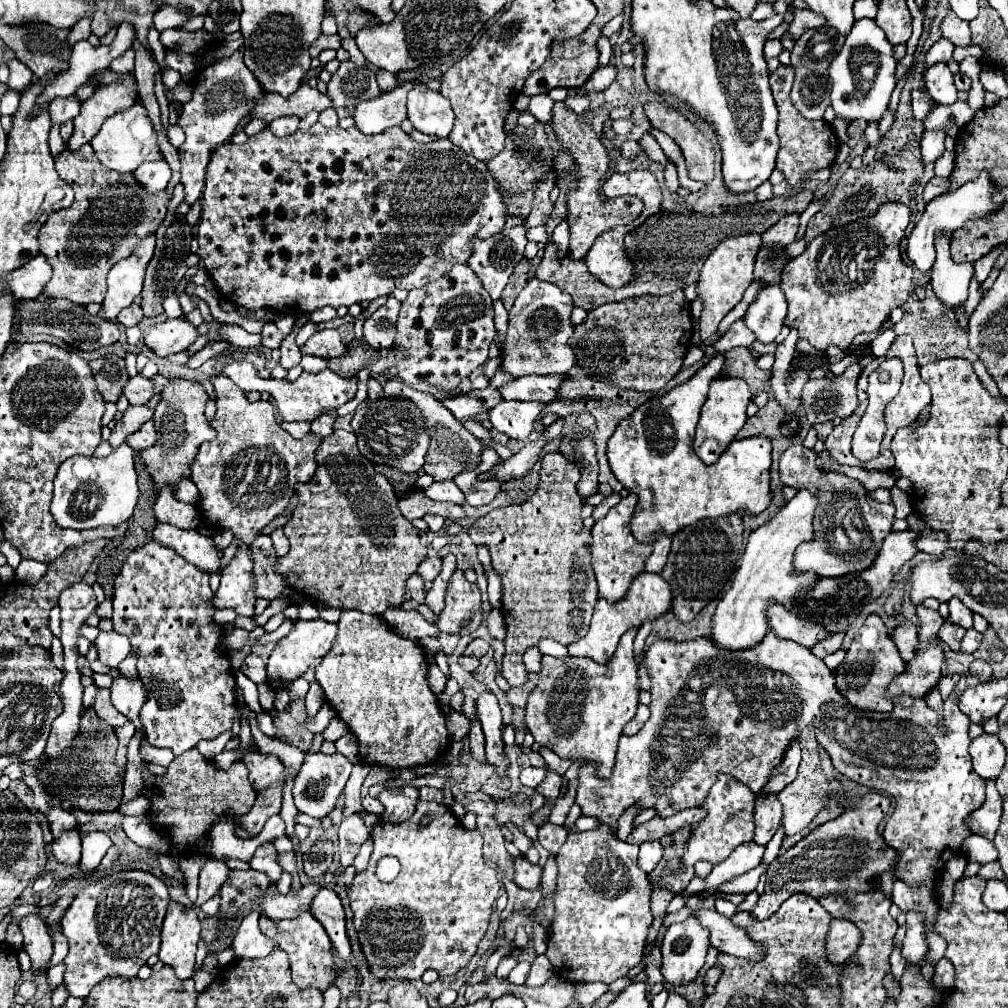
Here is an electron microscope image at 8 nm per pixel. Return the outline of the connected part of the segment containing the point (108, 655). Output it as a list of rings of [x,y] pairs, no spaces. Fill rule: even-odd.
[[[116,630],[100,632],[96,638],[96,648],[98,648],[98,658],[110,668],[118,668],[118,664],[130,654],[130,642]]]

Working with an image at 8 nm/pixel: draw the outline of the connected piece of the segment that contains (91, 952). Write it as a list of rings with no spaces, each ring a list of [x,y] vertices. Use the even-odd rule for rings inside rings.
[[[124,870],[126,878],[114,878],[114,884],[96,896],[76,894],[62,916],[62,932],[68,938],[68,956],[64,958],[64,982],[68,992],[86,998],[104,976],[132,978],[140,966],[160,948],[160,928],[170,902],[164,880],[144,870]]]

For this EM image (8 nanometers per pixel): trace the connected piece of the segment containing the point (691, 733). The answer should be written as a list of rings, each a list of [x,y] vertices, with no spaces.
[[[774,630],[766,632],[762,644],[740,652],[718,648],[710,636],[686,642],[658,640],[648,648],[646,664],[652,674],[652,714],[638,734],[620,738],[612,774],[600,780],[600,784],[596,784],[596,764],[584,764],[578,768],[576,804],[582,806],[584,816],[596,816],[602,824],[610,824],[614,830],[620,814],[634,804],[644,808],[656,806],[658,816],[674,816],[686,808],[702,804],[710,784],[716,780],[716,772],[726,772],[738,778],[758,794],[772,776],[770,770],[780,764],[786,746],[800,734],[802,726],[814,724],[828,728],[830,722],[830,758],[834,768],[858,784],[888,792],[896,798],[894,814],[886,822],[882,836],[888,846],[900,850],[900,864],[896,868],[900,880],[910,886],[926,884],[928,888],[934,888],[940,870],[958,854],[962,840],[970,834],[962,820],[984,804],[986,782],[970,764],[970,718],[958,708],[958,696],[962,696],[968,686],[966,676],[960,676],[960,682],[944,702],[944,720],[938,720],[936,712],[924,704],[924,698],[904,698],[904,702],[898,702],[888,714],[852,708],[836,690],[834,674],[824,660],[792,640],[774,636]]]

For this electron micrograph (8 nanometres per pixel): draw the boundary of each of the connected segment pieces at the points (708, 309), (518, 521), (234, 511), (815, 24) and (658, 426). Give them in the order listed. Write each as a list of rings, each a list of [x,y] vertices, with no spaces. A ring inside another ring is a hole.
[[[758,234],[726,238],[706,258],[706,262],[700,270],[700,278],[696,282],[696,294],[702,300],[702,316],[700,316],[702,340],[708,340],[716,332],[716,326],[720,324],[720,320],[742,300],[742,294],[752,284],[754,258],[756,258],[760,244],[762,244],[762,238]]]
[[[548,452],[542,458],[540,480],[532,492],[528,492],[522,500],[512,500],[508,506],[494,508],[468,528],[468,534],[474,544],[488,544],[492,566],[502,580],[502,614],[508,630],[504,638],[506,654],[502,660],[502,676],[512,686],[522,684],[526,680],[522,654],[528,646],[536,646],[538,640],[544,636],[556,638],[566,646],[574,642],[574,638],[584,636],[590,626],[594,602],[598,598],[598,584],[590,566],[588,544],[592,536],[582,528],[582,498],[576,492],[578,478],[580,470],[574,462],[564,458],[560,452]]]
[[[222,374],[214,376],[212,384],[218,396],[216,418],[210,422],[216,430],[216,438],[200,446],[196,462],[190,466],[190,480],[200,492],[196,508],[202,522],[218,530],[230,530],[234,540],[240,542],[234,558],[220,574],[220,588],[214,594],[214,606],[232,608],[240,616],[254,616],[256,596],[252,592],[250,542],[262,534],[266,524],[286,510],[296,484],[314,476],[314,452],[322,438],[314,432],[306,434],[302,440],[292,438],[280,428],[270,402],[248,402],[244,392]]]
[[[802,8],[794,10],[794,20],[788,24],[788,34],[792,36],[792,40],[798,40],[806,30],[810,28],[820,28],[824,26],[824,18],[814,14],[814,12],[806,12]]]
[[[712,356],[690,380],[672,388],[660,398],[646,400],[636,408],[608,440],[608,462],[618,482],[638,496],[638,508],[630,530],[636,540],[646,542],[646,534],[672,536],[680,528],[702,518],[728,516],[732,512],[762,512],[770,502],[770,462],[772,446],[766,436],[734,440],[716,464],[702,464],[692,452],[694,424],[706,402],[708,386],[722,374],[726,358]]]

